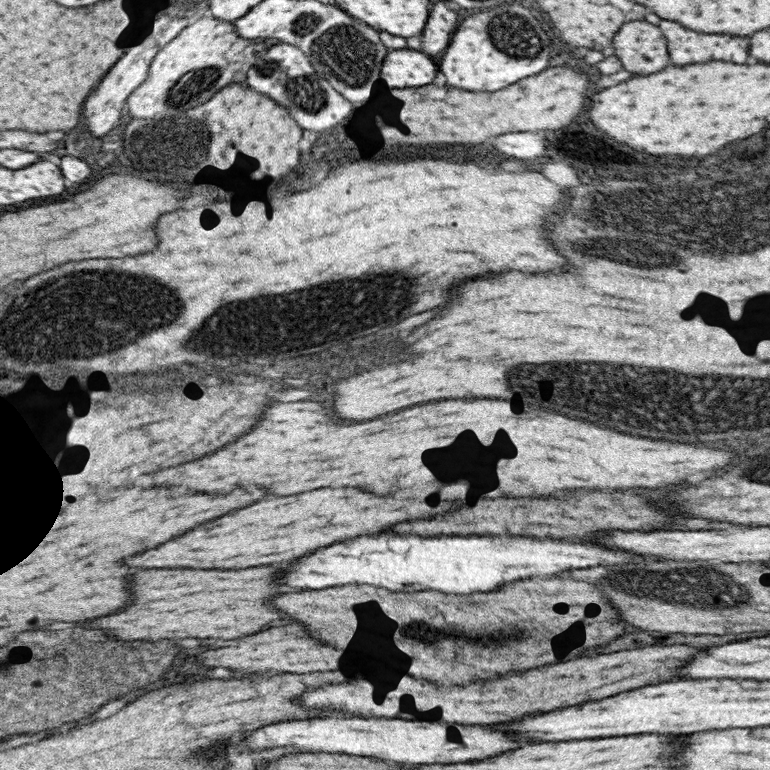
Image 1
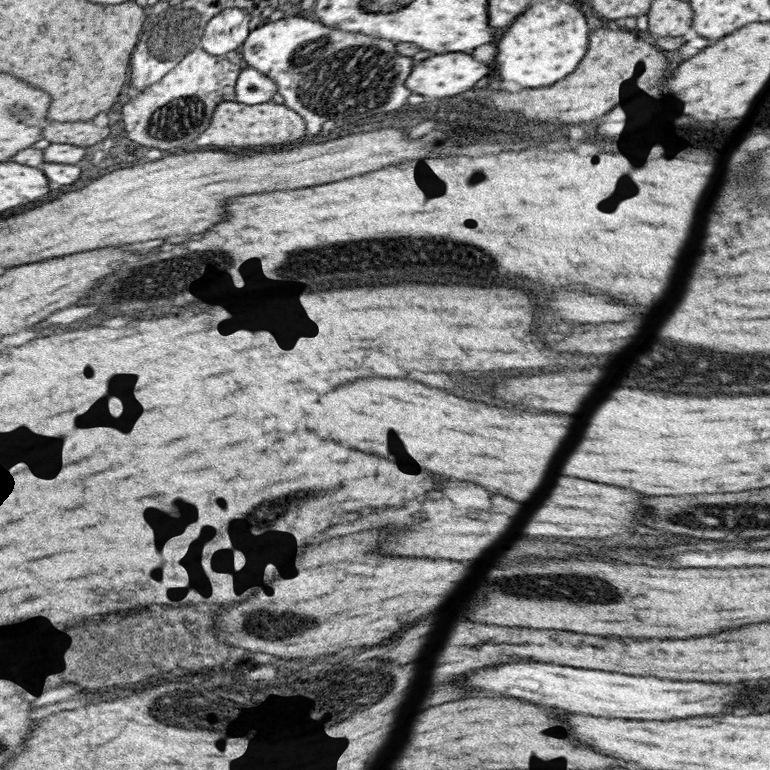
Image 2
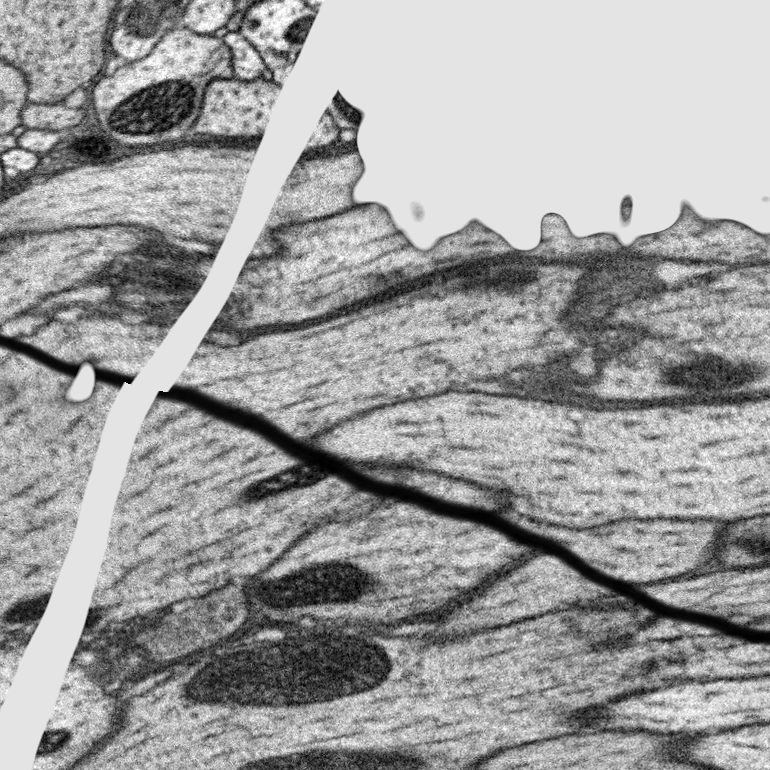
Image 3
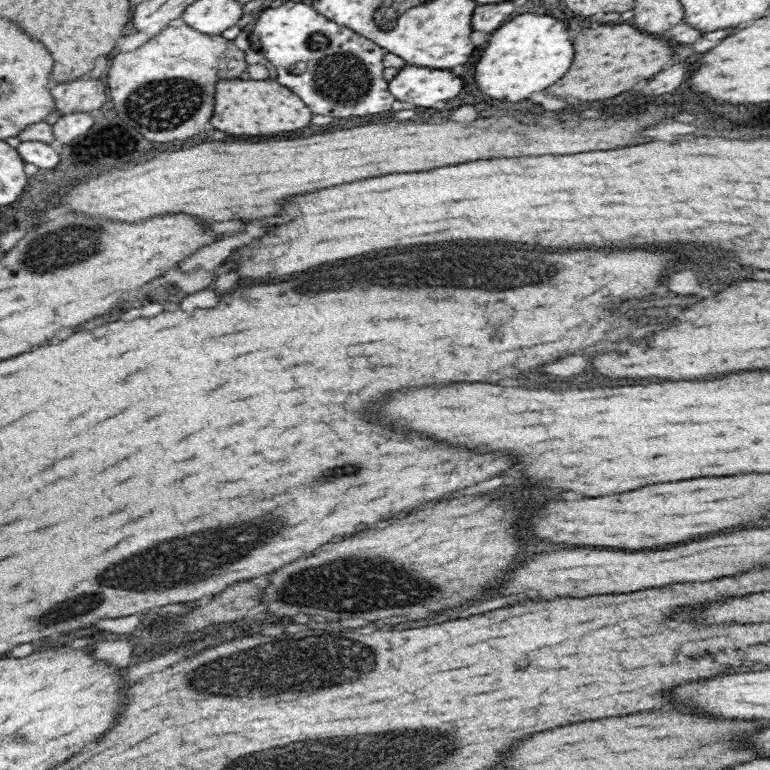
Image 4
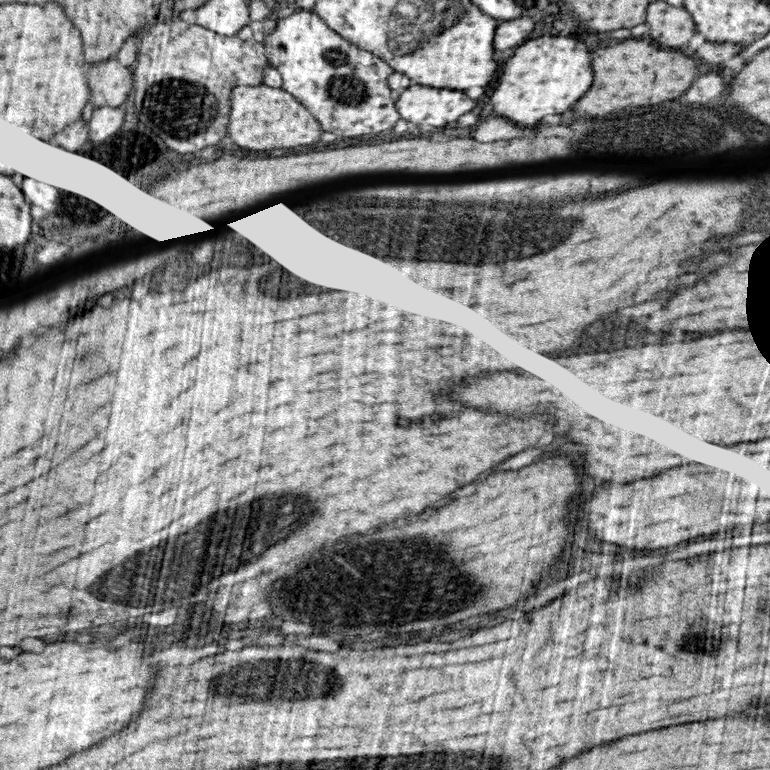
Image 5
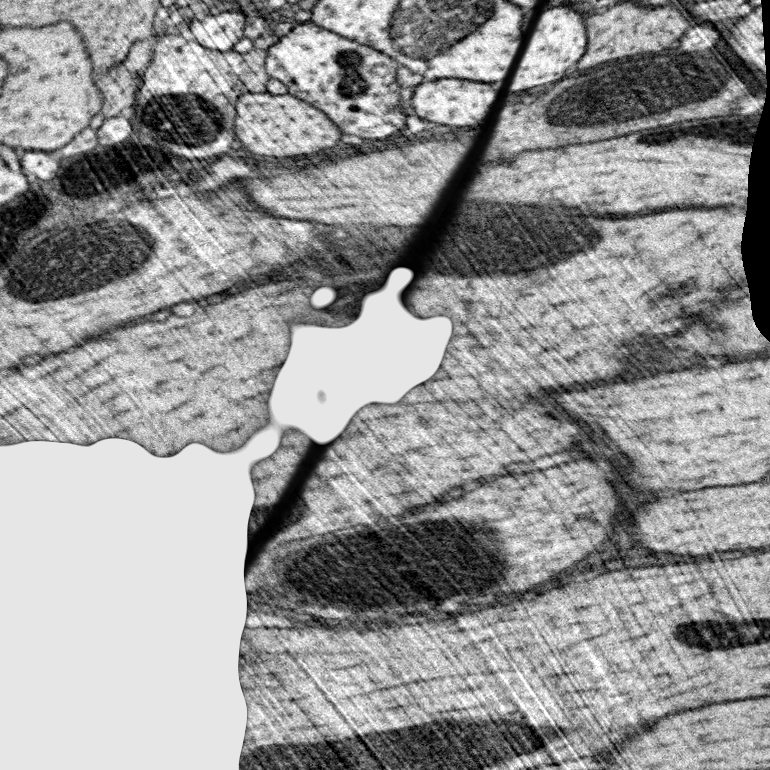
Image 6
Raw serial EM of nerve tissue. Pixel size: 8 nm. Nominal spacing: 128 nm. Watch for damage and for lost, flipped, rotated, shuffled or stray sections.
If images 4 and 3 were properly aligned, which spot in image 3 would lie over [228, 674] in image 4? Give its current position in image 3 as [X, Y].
[248, 674]

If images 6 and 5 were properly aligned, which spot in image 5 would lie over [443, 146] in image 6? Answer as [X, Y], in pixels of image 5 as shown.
[418, 145]

